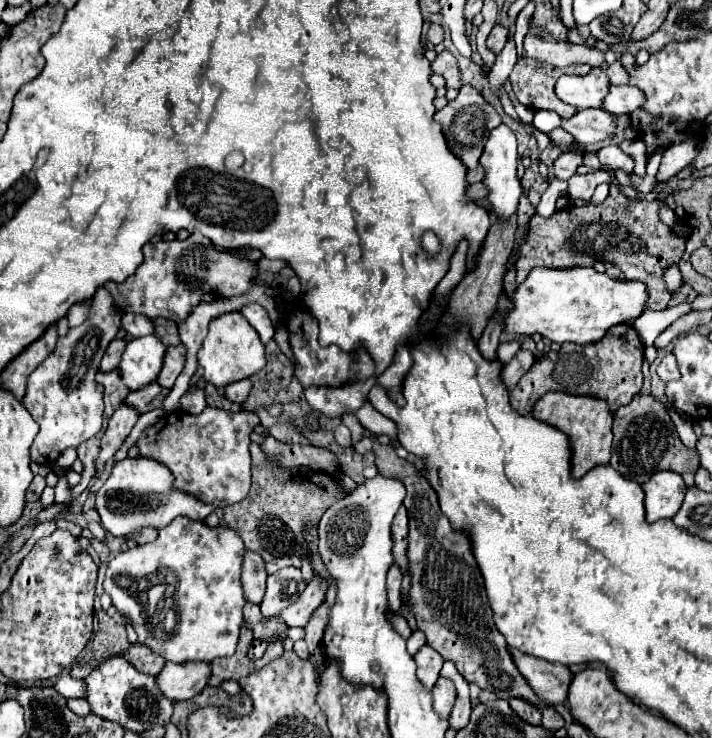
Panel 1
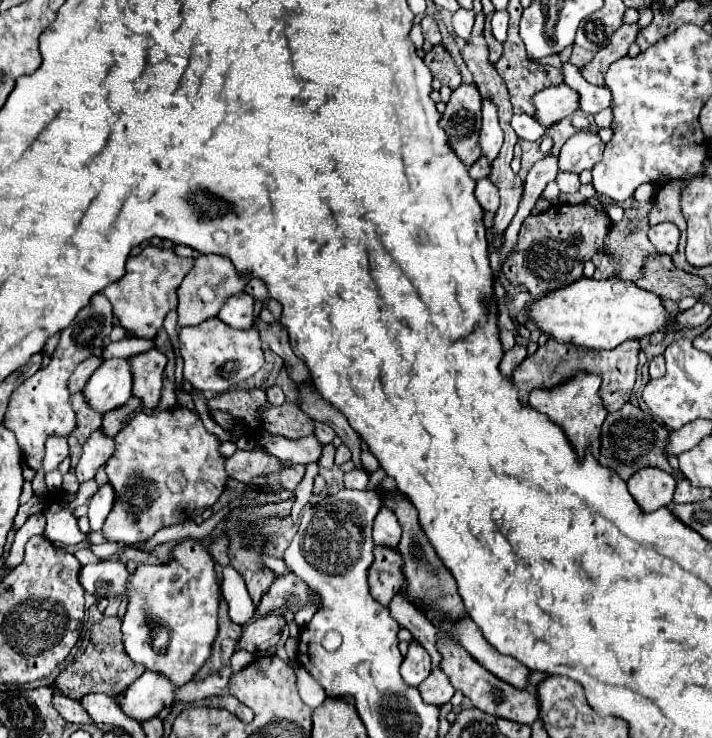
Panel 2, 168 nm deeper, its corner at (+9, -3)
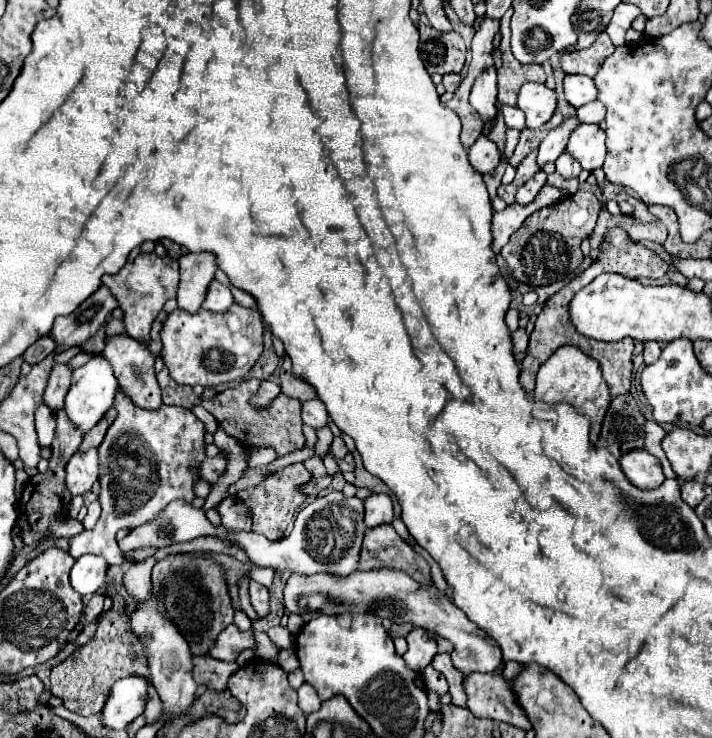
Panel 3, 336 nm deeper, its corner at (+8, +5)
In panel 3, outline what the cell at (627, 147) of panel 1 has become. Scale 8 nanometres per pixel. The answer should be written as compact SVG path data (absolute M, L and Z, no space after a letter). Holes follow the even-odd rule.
M578 125L568 141L566 151L572 153L572 157L578 159L582 169L594 171L600 169L604 163L604 131L598 125Z

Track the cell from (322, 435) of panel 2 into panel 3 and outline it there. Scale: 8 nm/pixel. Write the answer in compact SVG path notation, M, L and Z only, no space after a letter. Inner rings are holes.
M320 399L304 401L302 403L302 421L304 425L310 425L314 429L320 429L328 423L328 411L324 409L324 403Z

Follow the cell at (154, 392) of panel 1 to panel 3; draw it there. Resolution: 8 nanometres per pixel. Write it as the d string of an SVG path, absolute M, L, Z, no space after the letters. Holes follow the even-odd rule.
M112 411L110 413L106 413L102 419L100 419L100 423L96 423L94 425L94 429L92 431L88 431L86 435L84 435L84 441L82 441L82 445L78 447L78 451L80 453L84 453L84 451L88 451L88 449L92 449L92 447L98 447L100 445L100 441L104 439L104 433L108 431L108 425L112 423Z

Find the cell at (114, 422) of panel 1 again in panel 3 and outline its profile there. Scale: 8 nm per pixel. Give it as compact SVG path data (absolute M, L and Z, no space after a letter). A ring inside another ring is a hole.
M96 449L86 453L76 453L66 465L66 489L72 495L84 495L90 491L92 483L98 479L98 457Z

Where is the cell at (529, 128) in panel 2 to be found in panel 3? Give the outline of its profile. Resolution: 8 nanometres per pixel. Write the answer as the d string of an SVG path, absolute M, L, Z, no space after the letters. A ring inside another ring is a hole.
M496 103L496 111L504 117L506 127L514 127L518 131L526 129L526 125L524 125L524 113L520 113L520 109L508 107L508 105L502 105L502 103Z

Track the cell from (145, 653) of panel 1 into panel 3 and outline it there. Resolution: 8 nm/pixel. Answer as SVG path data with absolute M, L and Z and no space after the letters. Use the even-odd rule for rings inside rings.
M116 599L112 609L100 615L96 637L92 637L92 641L84 649L78 649L64 663L52 669L50 691L62 699L64 707L84 717L96 715L102 709L108 689L118 679L124 679L130 675L148 677L148 661L146 661L146 651L144 651L146 647L128 631L128 623L130 623L130 617L128 617L126 605L124 601Z

